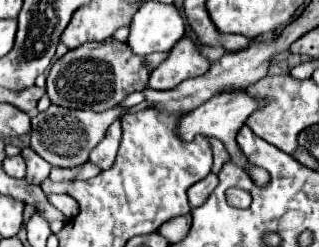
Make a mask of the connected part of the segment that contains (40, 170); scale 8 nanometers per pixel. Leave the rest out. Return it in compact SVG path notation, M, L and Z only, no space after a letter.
M23 147L23 149L21 149L21 157L25 159L25 163L27 163L27 167L29 167L29 179L27 179L27 181L41 185L41 181L49 175L51 165L49 165L45 159L41 159L35 151L31 151L29 147Z

